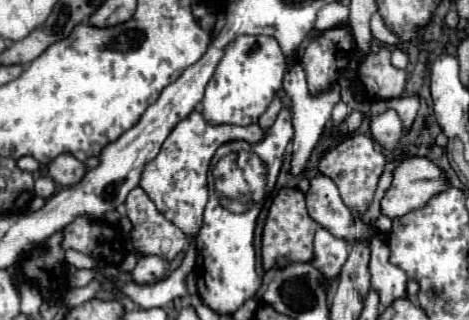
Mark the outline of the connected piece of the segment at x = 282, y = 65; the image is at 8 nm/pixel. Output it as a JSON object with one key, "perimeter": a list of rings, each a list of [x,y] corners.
{"perimeter":[[[241,35],[227,49],[211,77],[203,97],[203,117],[209,125],[251,125],[265,113],[275,93],[281,89],[281,81],[287,69],[287,57],[283,55],[275,37],[269,35]]]}

